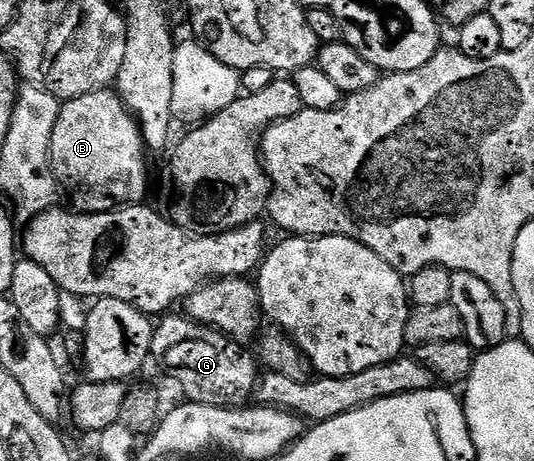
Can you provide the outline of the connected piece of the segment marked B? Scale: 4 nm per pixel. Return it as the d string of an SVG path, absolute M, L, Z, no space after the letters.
M106 89L96 91L95 93L87 93L83 97L75 97L74 99L66 99L61 104L61 112L55 121L55 133L51 133L51 149L49 150L49 162L53 169L53 174L57 176L60 186L69 194L72 210L82 213L92 213L95 211L115 211L119 207L127 207L137 205L142 202L141 199L149 191L149 167L145 164L145 155L147 156L147 148L145 139L141 135L141 124L129 114L125 108L125 102L116 90Z

